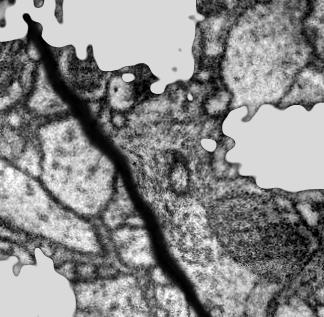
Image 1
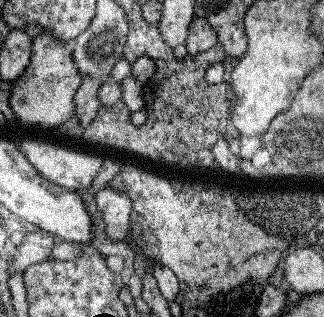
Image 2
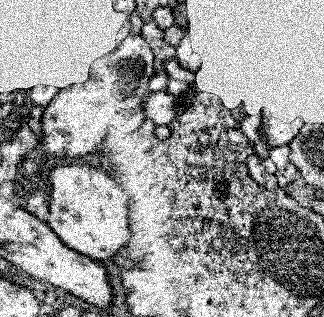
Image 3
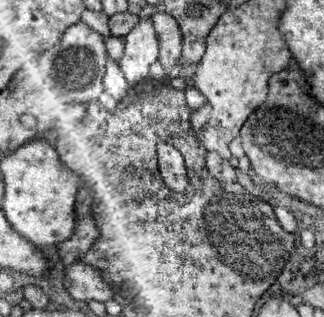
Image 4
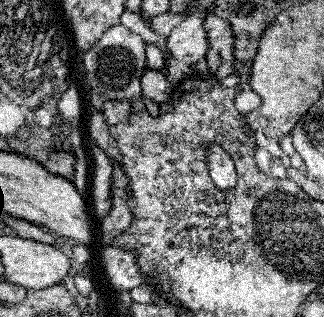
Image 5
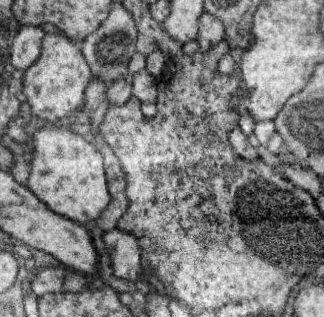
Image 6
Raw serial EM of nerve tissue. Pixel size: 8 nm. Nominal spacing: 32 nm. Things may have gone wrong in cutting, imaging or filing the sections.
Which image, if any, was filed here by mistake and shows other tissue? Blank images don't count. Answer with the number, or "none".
none

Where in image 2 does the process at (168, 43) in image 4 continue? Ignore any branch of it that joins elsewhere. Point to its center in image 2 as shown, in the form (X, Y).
(200, 37)

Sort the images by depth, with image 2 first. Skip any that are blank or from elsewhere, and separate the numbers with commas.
2, 6, 3, 1, 5, 4

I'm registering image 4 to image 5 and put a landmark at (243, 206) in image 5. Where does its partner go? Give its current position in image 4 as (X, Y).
(194, 206)

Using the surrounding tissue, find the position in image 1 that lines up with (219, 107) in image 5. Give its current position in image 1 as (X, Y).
(184, 107)

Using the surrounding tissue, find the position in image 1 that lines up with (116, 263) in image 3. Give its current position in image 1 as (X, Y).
(106, 220)

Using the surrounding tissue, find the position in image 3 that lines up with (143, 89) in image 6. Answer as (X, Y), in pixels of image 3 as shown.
(160, 113)

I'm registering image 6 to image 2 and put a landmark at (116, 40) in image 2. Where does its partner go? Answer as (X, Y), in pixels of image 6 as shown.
(128, 40)

